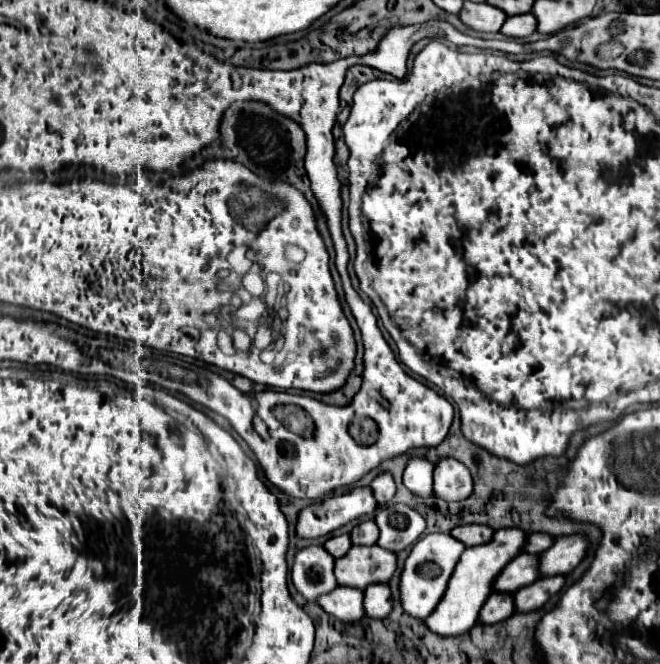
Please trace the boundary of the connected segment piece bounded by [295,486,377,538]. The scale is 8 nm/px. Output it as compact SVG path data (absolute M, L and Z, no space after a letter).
M369 486L353 488L347 494L331 496L321 502L315 502L299 512L295 532L299 538L321 538L333 530L345 526L359 516L371 514L377 510L373 492Z

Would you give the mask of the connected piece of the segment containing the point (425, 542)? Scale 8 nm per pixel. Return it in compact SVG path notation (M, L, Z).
M427 534L415 542L403 564L403 572L399 578L399 600L403 612L421 620L429 616L429 612L433 612L433 608L439 604L441 596L445 594L449 576L453 574L453 568L463 550L465 546L459 540L453 540L449 534Z

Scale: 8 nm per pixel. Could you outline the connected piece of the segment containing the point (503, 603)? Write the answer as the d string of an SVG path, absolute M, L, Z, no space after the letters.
M493 592L493 596L489 596L489 600L485 600L485 604L481 606L481 614L477 620L481 624L497 624L501 620L507 620L513 612L513 596Z

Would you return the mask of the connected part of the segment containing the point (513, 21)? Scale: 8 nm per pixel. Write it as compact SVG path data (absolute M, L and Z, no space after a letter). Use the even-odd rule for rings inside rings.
M519 14L519 16L509 16L501 28L501 32L507 38L527 38L537 30L537 20L535 16L529 14Z

